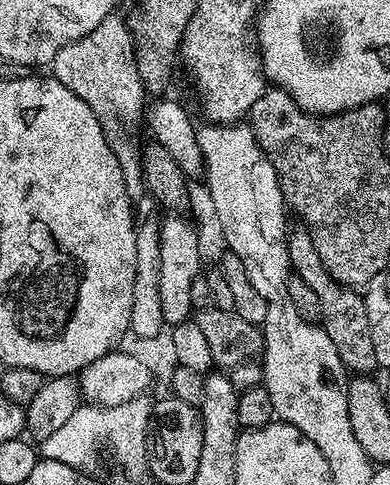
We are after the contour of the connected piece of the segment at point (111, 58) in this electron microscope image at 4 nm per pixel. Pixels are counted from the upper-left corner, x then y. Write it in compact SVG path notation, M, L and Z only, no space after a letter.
M119 16L102 20L94 32L86 32L78 40L66 44L50 63L51 77L58 79L78 100L90 104L90 112L98 116L102 132L122 168L122 180L129 198L145 197L142 142L136 139L136 125L141 125L146 114L146 91L136 63L136 47L129 23Z

